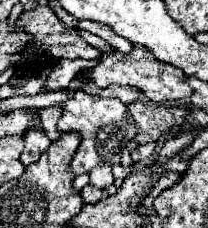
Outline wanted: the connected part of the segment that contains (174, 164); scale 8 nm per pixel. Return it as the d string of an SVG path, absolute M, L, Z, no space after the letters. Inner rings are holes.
M172 156L172 158L164 164L164 168L162 168L154 178L158 178L164 170L172 170L172 172L180 172L180 174L182 174L182 172L186 170L186 166L188 166L188 160L180 160L178 156Z

